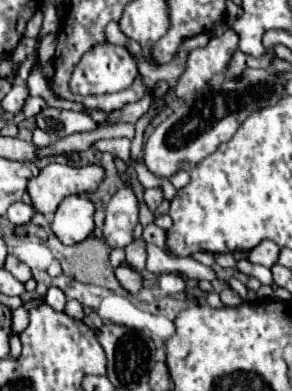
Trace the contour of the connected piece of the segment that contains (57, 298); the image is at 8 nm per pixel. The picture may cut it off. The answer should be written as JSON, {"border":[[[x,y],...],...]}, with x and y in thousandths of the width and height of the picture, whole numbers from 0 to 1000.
{"border":[[[182,731],[161,742],[161,752],[154,752],[147,767],[154,767],[161,783],[175,783],[175,788],[195,793],[195,798],[209,798],[209,793],[223,788],[223,772],[229,772],[223,752],[216,752],[202,737],[182,737]]]}

